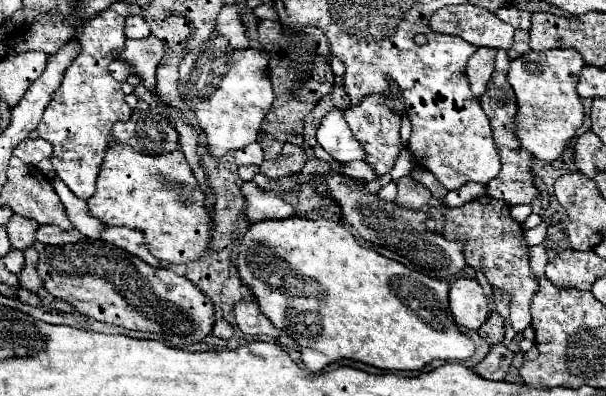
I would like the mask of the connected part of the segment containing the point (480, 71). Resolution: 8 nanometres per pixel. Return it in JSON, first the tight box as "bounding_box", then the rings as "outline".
{"bounding_box":[467,48,497,98],"outline":[[[477,48],[475,54],[467,62],[467,78],[469,78],[471,92],[473,92],[475,98],[479,98],[485,92],[485,88],[487,88],[487,80],[493,74],[495,54],[497,54],[497,50]]]}

